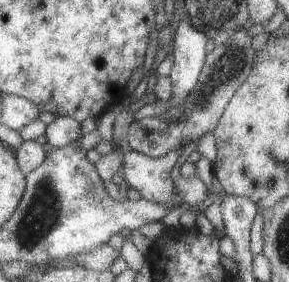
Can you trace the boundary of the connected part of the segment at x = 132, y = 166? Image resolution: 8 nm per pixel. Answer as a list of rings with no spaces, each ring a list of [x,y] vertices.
[[[126,148],[122,157],[123,177],[130,188],[141,194],[141,198],[155,204],[168,204],[174,210],[180,207],[180,203],[176,200],[171,172],[181,153],[182,149],[178,148],[165,156],[151,158]]]

